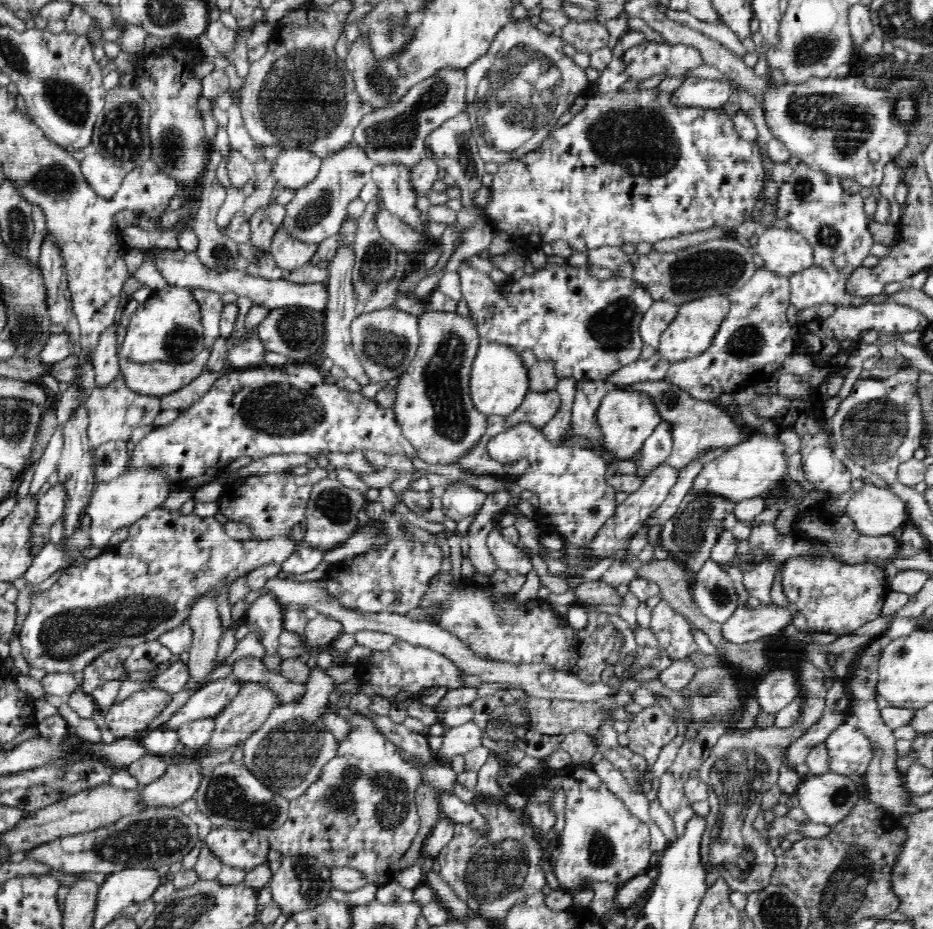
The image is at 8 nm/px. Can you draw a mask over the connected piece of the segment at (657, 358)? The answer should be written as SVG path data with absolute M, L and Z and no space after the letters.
M656 352L647 360L640 358L628 366L622 366L620 370L612 372L606 378L606 383L614 390L623 390L635 382L662 380L665 378L669 366L670 362Z

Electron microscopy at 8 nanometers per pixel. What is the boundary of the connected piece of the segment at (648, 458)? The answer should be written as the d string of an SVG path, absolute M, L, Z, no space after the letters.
M663 420L654 428L654 432L646 438L641 448L641 455L636 463L636 476L645 479L656 467L666 464L671 455L674 440L671 426Z

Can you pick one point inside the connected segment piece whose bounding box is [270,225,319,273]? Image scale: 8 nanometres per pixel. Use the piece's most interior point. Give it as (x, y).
(290, 253)

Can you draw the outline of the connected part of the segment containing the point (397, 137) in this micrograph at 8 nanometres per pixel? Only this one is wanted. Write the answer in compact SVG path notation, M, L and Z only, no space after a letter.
M450 67L441 69L430 78L412 85L402 100L378 110L366 111L354 128L353 142L378 166L403 164L412 170L423 155L428 154L425 148L426 136L466 109L466 90L465 70Z

